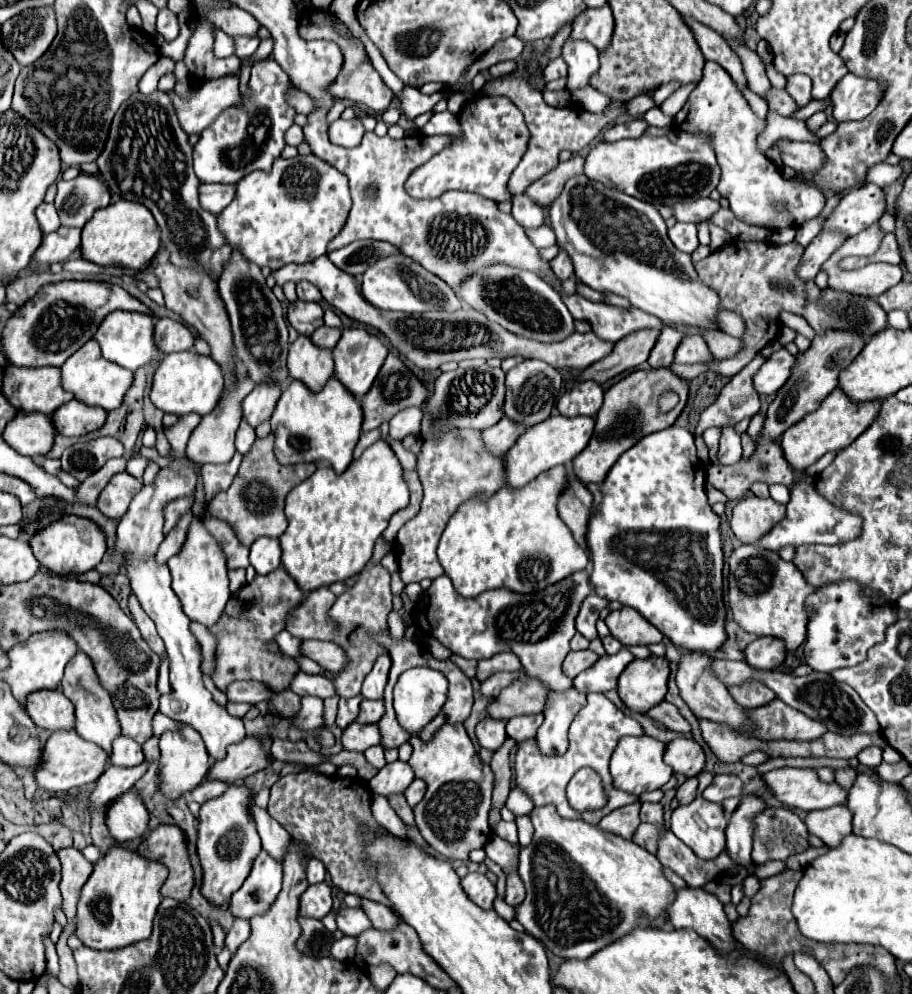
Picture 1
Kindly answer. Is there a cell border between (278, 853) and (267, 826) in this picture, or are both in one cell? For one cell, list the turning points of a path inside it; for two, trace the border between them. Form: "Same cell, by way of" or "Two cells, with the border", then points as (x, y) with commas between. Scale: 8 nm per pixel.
Same cell, by way of (269, 838)

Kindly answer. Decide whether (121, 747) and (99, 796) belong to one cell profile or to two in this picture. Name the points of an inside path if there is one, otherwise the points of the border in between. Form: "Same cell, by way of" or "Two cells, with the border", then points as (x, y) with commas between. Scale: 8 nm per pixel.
Two cells, with the border (110, 764), (114, 766), (132, 767), (139, 766), (142, 762), (145, 761)

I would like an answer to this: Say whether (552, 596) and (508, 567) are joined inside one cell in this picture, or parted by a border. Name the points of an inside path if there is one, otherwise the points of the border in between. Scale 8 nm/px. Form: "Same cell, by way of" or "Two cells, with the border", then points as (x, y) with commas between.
Two cells, with the border (492, 590), (505, 588), (520, 594), (529, 594), (543, 590), (570, 575)

